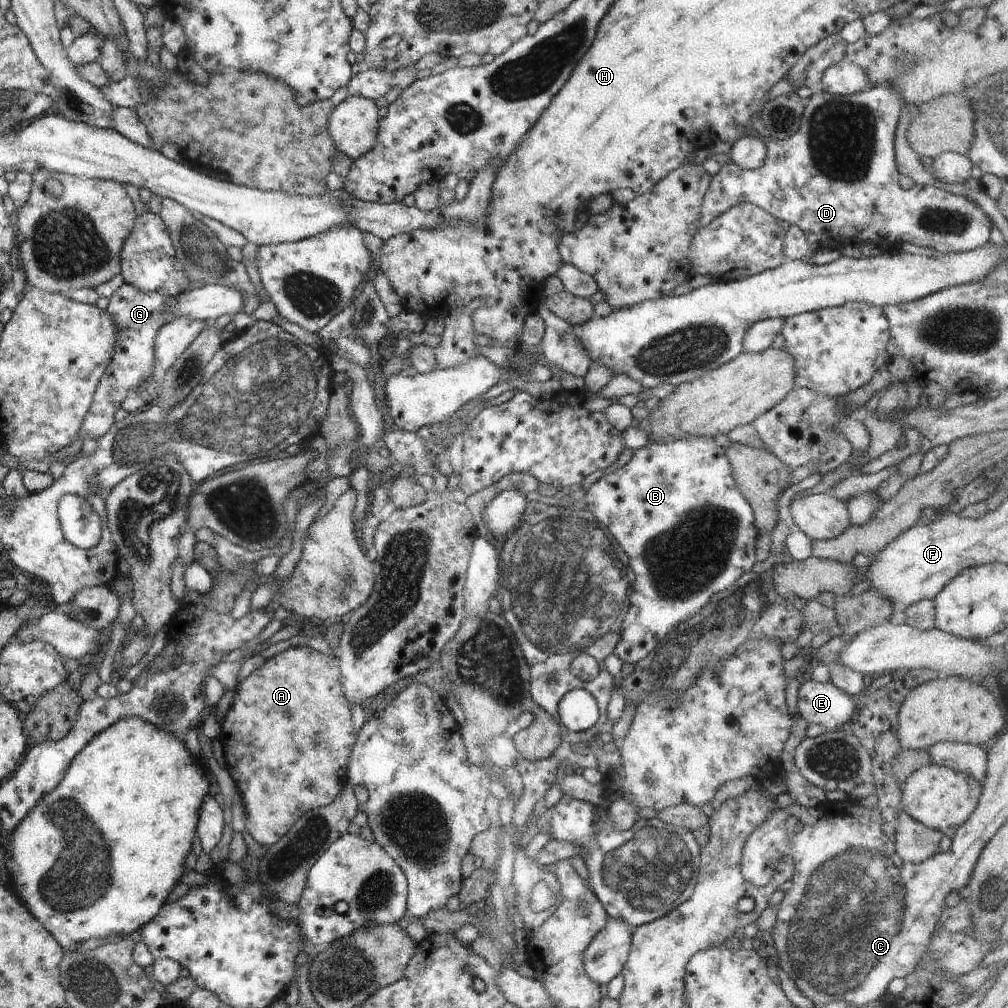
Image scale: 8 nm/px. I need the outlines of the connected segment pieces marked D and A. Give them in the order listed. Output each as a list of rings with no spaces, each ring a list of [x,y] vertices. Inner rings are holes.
[[[874,84],[851,95],[828,94],[826,91],[812,94],[802,113],[798,132],[781,141],[772,136],[761,137],[767,148],[767,157],[760,169],[742,170],[731,162],[711,176],[696,226],[702,228],[735,204],[746,202],[801,228],[806,240],[818,251],[840,249],[849,243],[857,246],[866,241],[876,243],[887,240],[881,237],[888,236],[901,245],[908,242],[926,246],[935,254],[966,253],[981,248],[990,240],[993,222],[973,200],[936,186],[915,184],[910,190],[900,186],[895,132],[904,104],[902,94],[888,84]]]
[[[296,647],[287,649],[272,658],[266,660],[262,666],[251,672],[251,674],[241,682],[236,688],[236,698],[233,704],[226,711],[221,732],[217,736],[220,743],[223,745],[224,758],[228,774],[232,776],[235,782],[238,794],[240,794],[240,802],[246,810],[245,829],[248,834],[265,848],[276,844],[282,836],[296,824],[296,821],[303,813],[306,813],[313,808],[328,806],[337,794],[342,792],[343,786],[347,783],[347,766],[350,753],[352,752],[354,743],[357,739],[357,734],[354,734],[349,704],[340,682],[339,660],[336,652],[325,653],[316,651],[311,647]]]

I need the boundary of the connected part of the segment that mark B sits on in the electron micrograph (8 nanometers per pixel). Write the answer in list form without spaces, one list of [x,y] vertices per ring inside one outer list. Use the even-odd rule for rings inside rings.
[[[687,437],[680,440],[666,441],[664,443],[649,442],[646,446],[635,450],[631,460],[610,472],[603,474],[602,477],[590,486],[590,489],[585,492],[584,501],[586,508],[590,511],[598,522],[613,536],[613,543],[618,544],[623,550],[624,555],[629,558],[629,566],[635,574],[632,594],[630,594],[630,606],[624,622],[622,622],[622,632],[620,632],[620,640],[614,648],[614,654],[629,664],[636,664],[643,658],[646,658],[656,646],[676,626],[690,618],[692,614],[696,614],[708,600],[715,594],[726,592],[730,586],[734,586],[734,582],[745,572],[750,572],[752,566],[756,564],[754,542],[759,536],[759,532],[755,527],[755,518],[753,508],[742,492],[739,490],[734,474],[732,474],[731,464],[725,454],[725,449],[718,446],[713,437]]]

